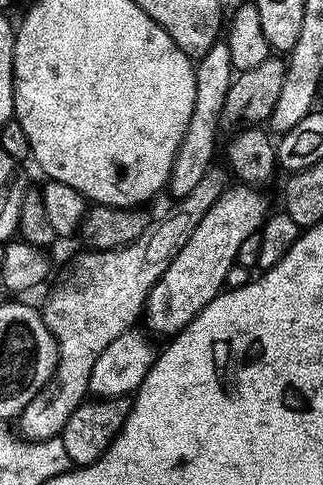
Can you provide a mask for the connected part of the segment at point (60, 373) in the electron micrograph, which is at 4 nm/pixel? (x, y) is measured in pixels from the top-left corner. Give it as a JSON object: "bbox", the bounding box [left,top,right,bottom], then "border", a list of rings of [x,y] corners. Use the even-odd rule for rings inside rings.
{"bbox":[19,170,226,441],"border":[[[217,170],[207,172],[187,197],[176,200],[172,204],[174,207],[166,209],[165,215],[150,221],[135,241],[110,251],[82,250],[82,255],[75,256],[58,273],[57,280],[55,275],[43,314],[47,329],[51,329],[53,340],[57,342],[57,367],[48,385],[21,411],[19,431],[24,438],[30,441],[58,438],[71,413],[75,413],[80,403],[86,402],[95,361],[119,333],[130,330],[136,324],[133,322],[142,318],[151,289],[159,277],[167,273],[167,265],[175,261],[175,253],[187,245],[187,237],[191,237],[195,225],[203,221],[203,213],[207,213],[225,191],[226,172]]]}

